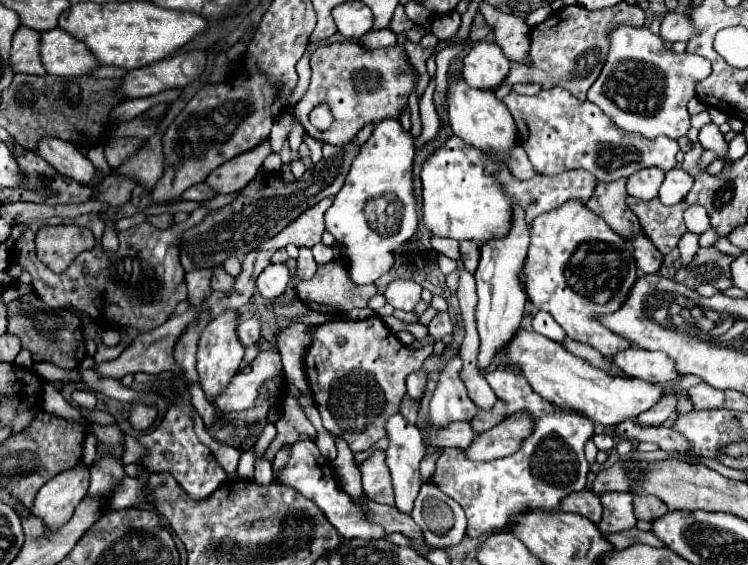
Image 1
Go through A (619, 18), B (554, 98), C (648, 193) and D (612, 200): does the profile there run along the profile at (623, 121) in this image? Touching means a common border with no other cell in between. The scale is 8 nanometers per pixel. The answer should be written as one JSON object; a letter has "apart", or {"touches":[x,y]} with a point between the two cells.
{"A":{"touches":[607,52]},"B":{"touches":[626,130]},"C":"apart","D":"apart"}

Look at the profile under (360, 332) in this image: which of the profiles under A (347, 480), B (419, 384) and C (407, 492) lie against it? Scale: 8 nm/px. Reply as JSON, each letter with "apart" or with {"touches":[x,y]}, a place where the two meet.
{"A":{"touches":[344,441]},"B":{"touches":[408,376]},"C":{"touches":[386,420]}}

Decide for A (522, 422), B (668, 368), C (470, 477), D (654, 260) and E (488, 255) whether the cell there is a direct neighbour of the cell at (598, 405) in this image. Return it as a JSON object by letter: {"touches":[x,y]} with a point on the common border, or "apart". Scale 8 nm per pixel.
{"A":"apart","B":{"touches":[643,379]},"C":{"touches":[546,398]},"D":"apart","E":{"touches":[512,338]}}

